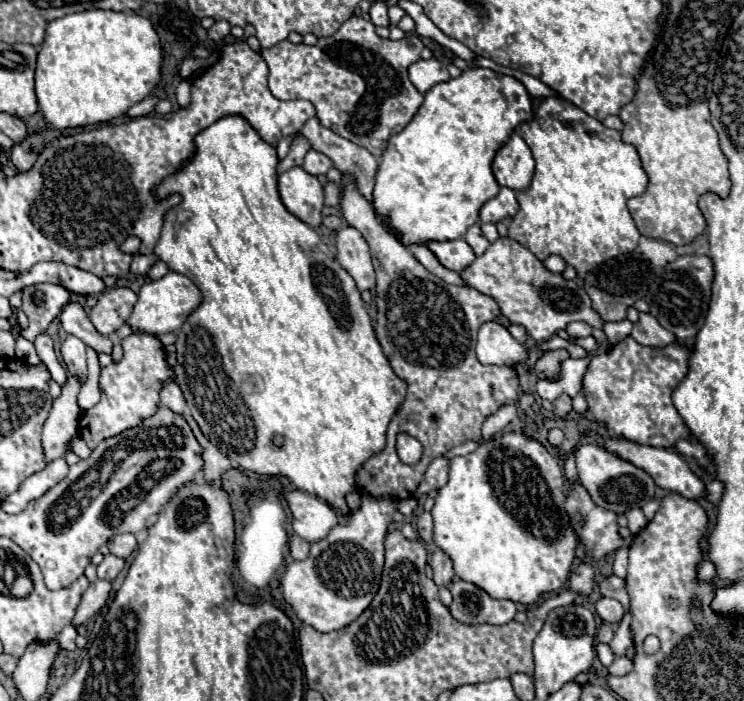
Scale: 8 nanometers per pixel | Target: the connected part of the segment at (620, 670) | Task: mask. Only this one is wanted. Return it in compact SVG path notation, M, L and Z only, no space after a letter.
M626 656L624 658L616 658L614 662L612 662L612 666L608 668L608 672L612 674L612 676L624 676L624 674L628 674L632 670L632 660L628 660Z

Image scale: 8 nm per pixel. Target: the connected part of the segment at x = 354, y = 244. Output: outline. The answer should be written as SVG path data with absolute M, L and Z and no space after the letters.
M342 226L338 230L336 250L338 250L338 262L354 278L358 290L360 292L372 290L376 286L376 278L368 244L364 242L362 234L350 226Z

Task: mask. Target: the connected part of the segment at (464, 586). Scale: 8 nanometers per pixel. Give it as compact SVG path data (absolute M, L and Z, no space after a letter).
M458 576L450 586L452 604L448 606L452 618L462 624L508 624L514 620L516 604L510 600L494 600L482 588L460 580Z

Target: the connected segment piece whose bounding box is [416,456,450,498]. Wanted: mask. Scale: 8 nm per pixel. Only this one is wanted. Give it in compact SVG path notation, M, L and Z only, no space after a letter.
M440 456L440 458L432 460L432 464L428 466L428 470L424 474L424 480L420 482L420 486L416 490L416 498L428 494L430 490L442 488L448 482L448 470L450 470L450 460L448 458Z

